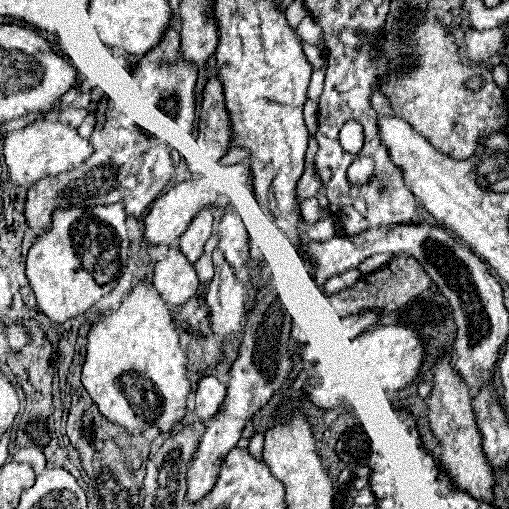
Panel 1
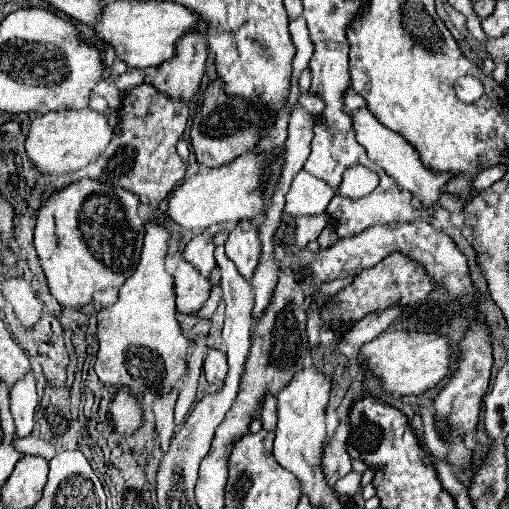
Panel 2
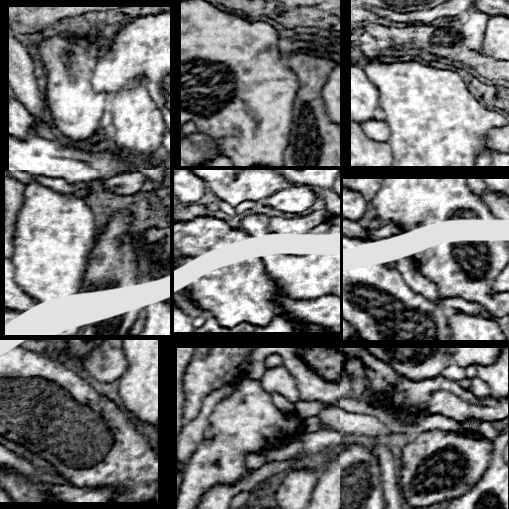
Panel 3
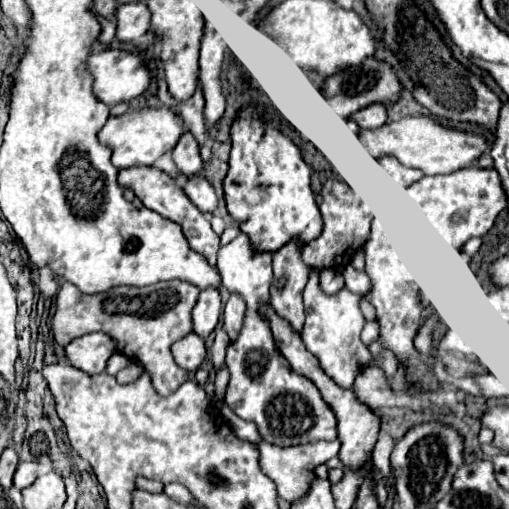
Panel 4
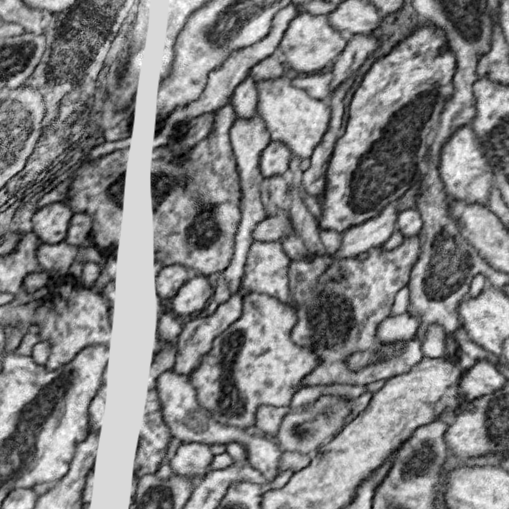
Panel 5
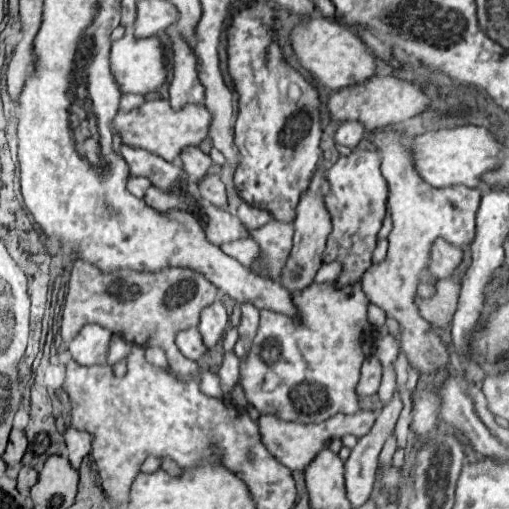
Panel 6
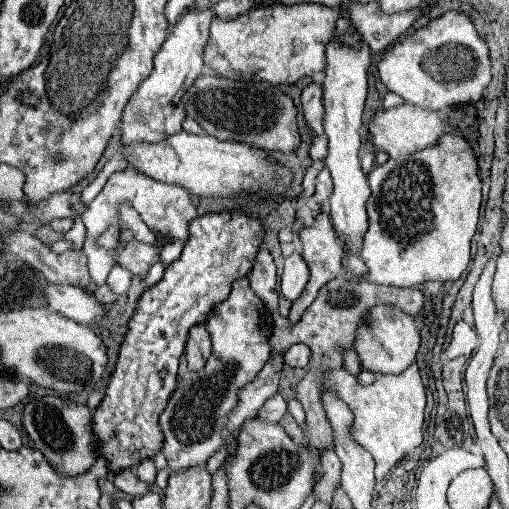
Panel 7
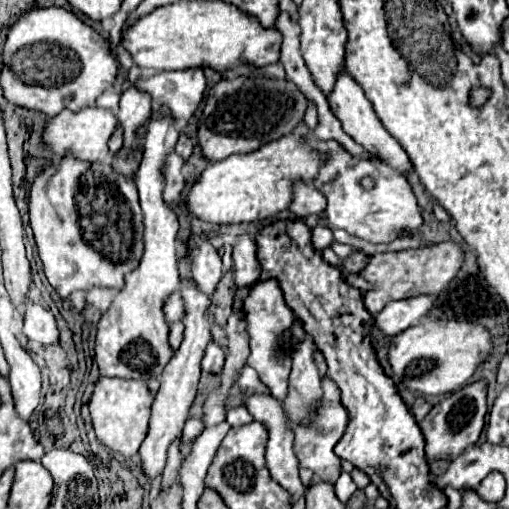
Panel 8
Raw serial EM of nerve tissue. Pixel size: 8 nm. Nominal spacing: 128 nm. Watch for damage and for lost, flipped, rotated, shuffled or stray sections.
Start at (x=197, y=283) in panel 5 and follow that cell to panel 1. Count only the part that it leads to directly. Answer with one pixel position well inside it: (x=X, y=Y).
(x=200, y=229)

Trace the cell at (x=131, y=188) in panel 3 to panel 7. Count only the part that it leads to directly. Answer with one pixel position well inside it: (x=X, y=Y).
(x=311, y=96)

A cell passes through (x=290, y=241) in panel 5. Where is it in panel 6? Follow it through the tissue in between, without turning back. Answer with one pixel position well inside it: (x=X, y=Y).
(x=223, y=227)

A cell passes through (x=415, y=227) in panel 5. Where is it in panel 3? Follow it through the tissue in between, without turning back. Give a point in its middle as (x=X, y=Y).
(x=107, y=363)

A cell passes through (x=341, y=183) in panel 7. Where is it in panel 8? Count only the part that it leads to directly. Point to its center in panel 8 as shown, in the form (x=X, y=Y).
(x=133, y=337)

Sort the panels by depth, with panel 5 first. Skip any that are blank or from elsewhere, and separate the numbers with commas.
5, 6, 4, 3, 7, 8, 2, 1

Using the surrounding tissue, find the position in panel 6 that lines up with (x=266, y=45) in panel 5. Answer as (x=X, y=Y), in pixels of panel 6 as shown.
(x=119, y=92)

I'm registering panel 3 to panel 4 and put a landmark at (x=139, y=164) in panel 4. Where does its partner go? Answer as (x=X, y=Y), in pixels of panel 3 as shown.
(x=161, y=146)

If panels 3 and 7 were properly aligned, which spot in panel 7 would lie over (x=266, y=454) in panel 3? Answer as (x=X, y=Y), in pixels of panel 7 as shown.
(x=70, y=262)

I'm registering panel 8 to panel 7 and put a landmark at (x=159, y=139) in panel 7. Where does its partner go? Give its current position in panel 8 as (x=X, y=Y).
(x=349, y=139)

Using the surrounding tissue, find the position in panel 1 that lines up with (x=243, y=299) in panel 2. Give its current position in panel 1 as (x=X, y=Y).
(x=229, y=309)

